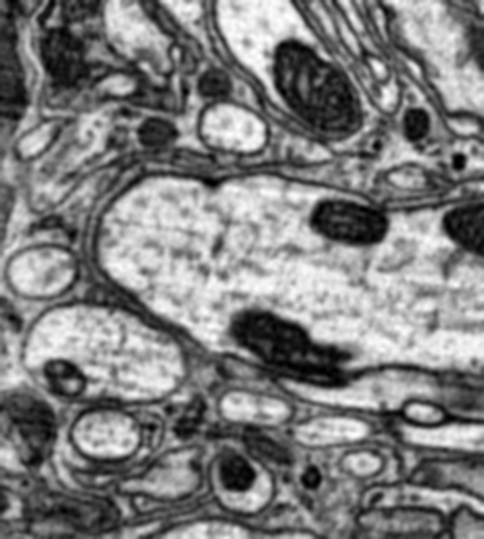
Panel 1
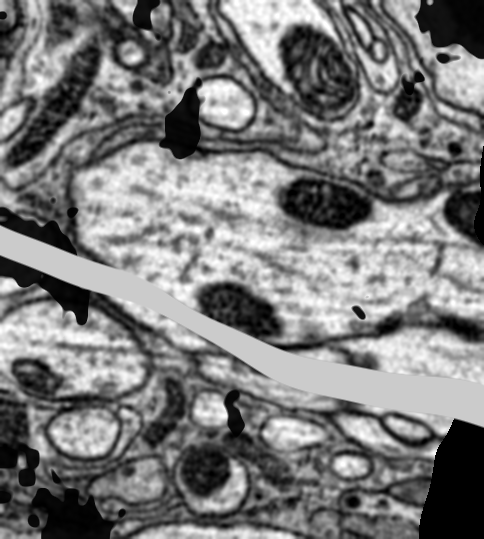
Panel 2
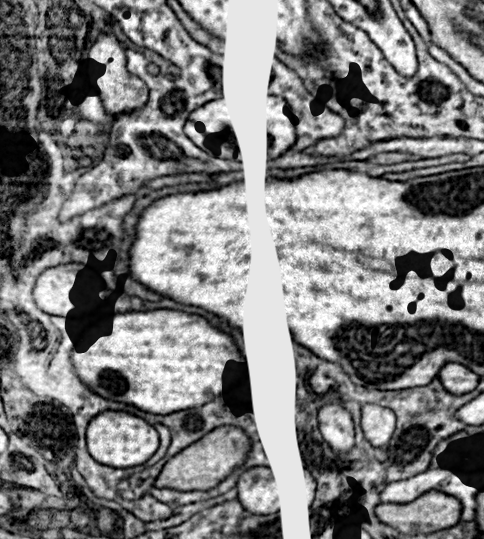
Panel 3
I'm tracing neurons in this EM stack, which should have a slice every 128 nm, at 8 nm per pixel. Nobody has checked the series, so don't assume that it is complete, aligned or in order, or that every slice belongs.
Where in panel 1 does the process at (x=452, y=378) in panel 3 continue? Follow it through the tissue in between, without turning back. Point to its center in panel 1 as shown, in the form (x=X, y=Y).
(x=421, y=413)

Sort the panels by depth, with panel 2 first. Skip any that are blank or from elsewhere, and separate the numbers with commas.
2, 1, 3

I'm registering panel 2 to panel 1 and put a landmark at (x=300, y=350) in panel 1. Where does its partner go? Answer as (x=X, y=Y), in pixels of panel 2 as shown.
(x=286, y=328)

